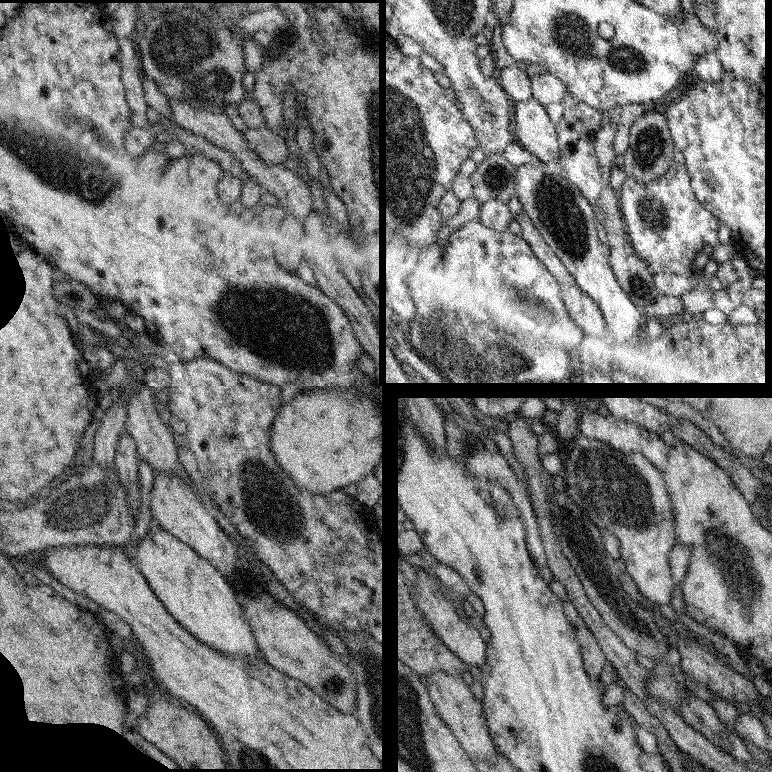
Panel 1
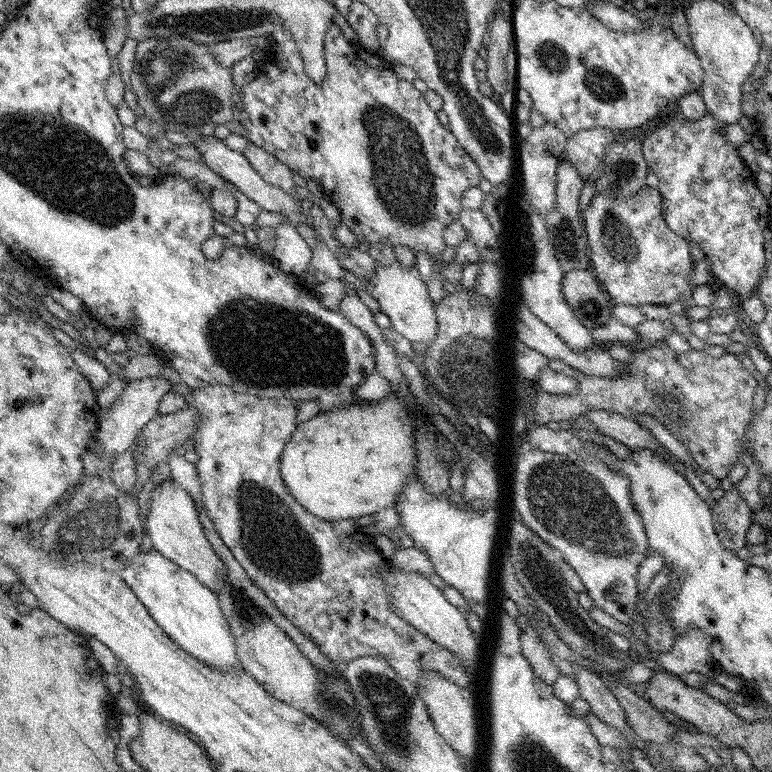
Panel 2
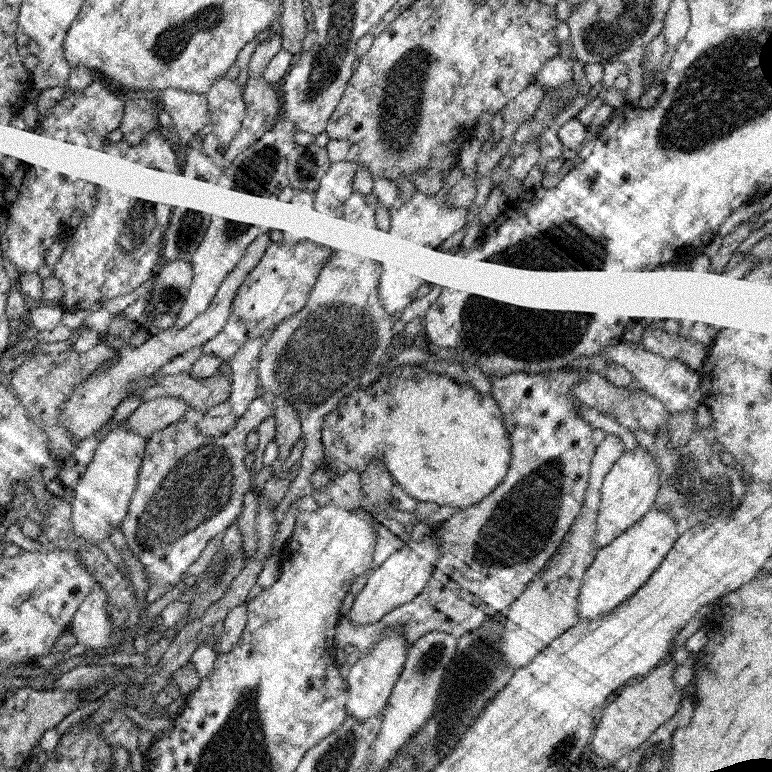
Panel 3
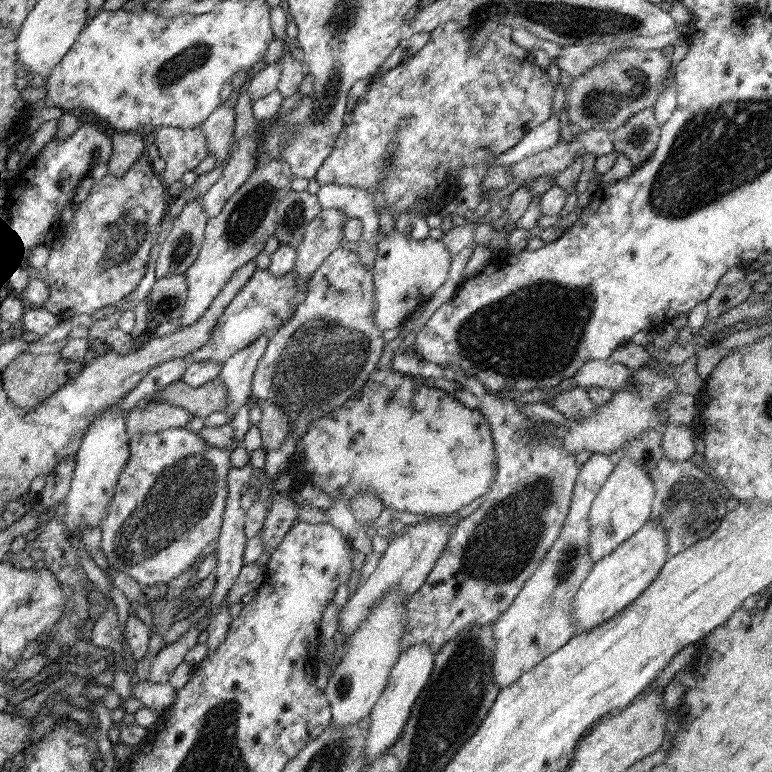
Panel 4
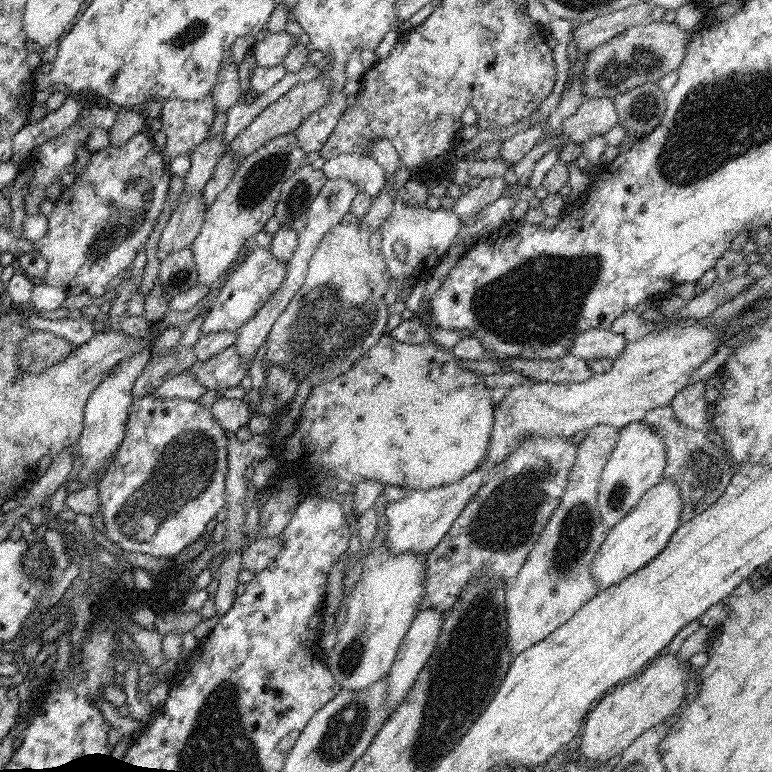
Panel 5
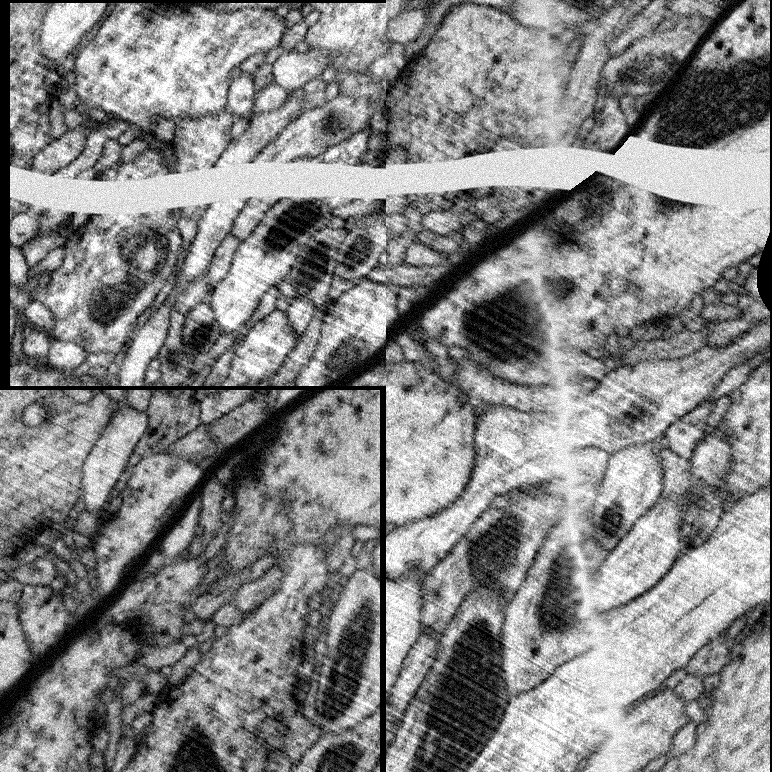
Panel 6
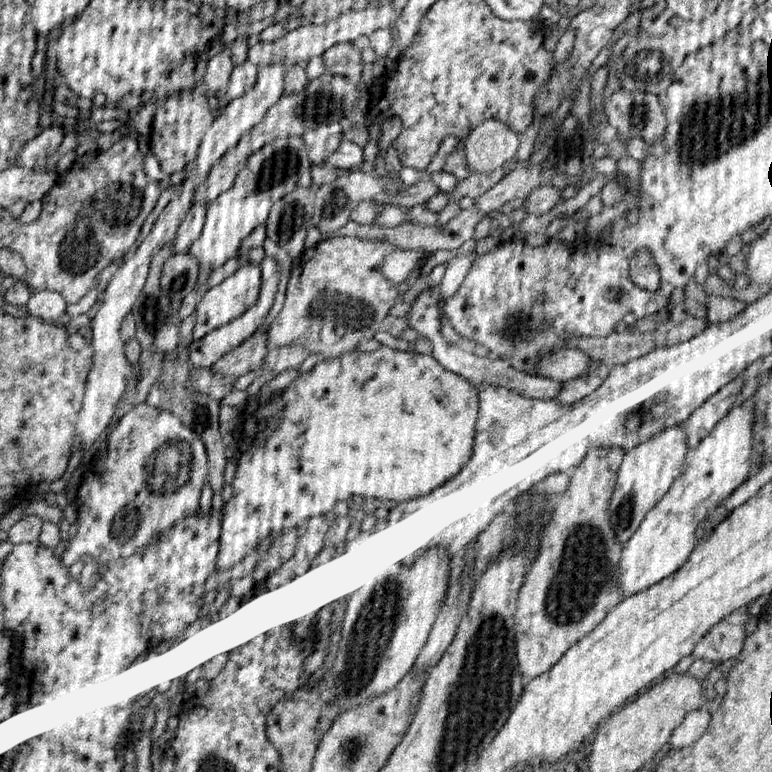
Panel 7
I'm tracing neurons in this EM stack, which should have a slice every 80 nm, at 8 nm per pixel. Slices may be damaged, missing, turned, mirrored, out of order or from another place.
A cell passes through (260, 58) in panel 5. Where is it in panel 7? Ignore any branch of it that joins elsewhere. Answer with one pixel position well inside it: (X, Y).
(310, 41)

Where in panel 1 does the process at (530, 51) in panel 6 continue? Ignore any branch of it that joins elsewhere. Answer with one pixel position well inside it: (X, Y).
(392, 142)

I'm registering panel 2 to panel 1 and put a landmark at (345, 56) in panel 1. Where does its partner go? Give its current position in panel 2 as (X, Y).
(341, 76)

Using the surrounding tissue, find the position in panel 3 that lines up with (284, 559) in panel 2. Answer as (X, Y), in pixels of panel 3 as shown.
(512, 543)

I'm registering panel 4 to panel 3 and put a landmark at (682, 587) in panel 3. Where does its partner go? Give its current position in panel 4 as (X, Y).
(661, 623)

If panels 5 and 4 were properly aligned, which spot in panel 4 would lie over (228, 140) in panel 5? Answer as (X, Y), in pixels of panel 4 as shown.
(226, 164)

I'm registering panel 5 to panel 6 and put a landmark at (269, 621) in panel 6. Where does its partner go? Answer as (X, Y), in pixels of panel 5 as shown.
(287, 580)

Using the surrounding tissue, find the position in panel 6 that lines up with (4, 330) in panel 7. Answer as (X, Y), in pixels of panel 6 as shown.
(27, 379)

